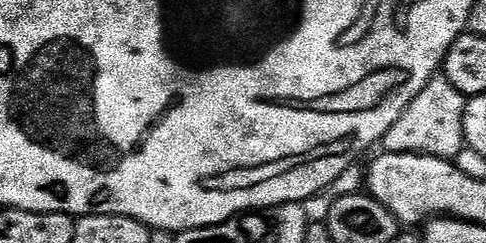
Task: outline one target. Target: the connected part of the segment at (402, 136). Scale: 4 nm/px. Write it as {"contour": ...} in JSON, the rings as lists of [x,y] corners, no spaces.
{"contour":[[[436,76],[413,96],[409,108],[397,116],[397,124],[385,132],[381,146],[389,154],[424,154],[454,160],[464,148],[465,108],[468,95],[462,94],[445,76]]]}

